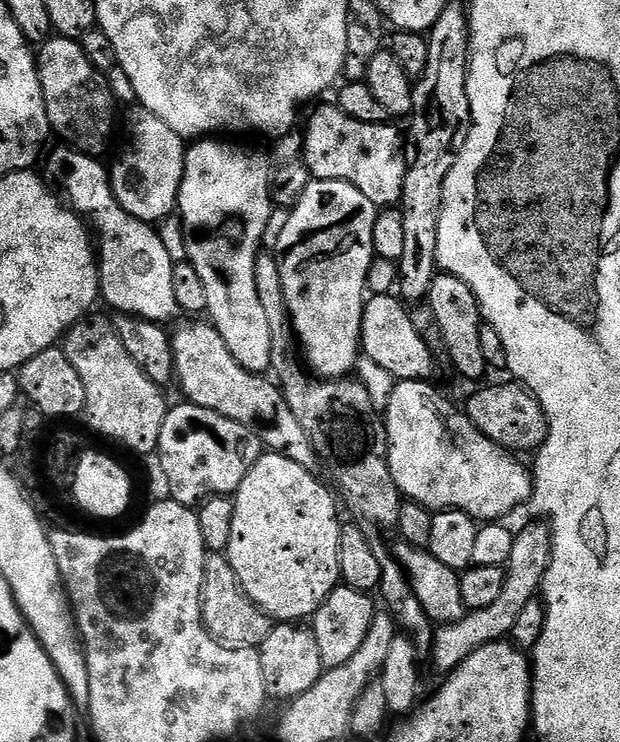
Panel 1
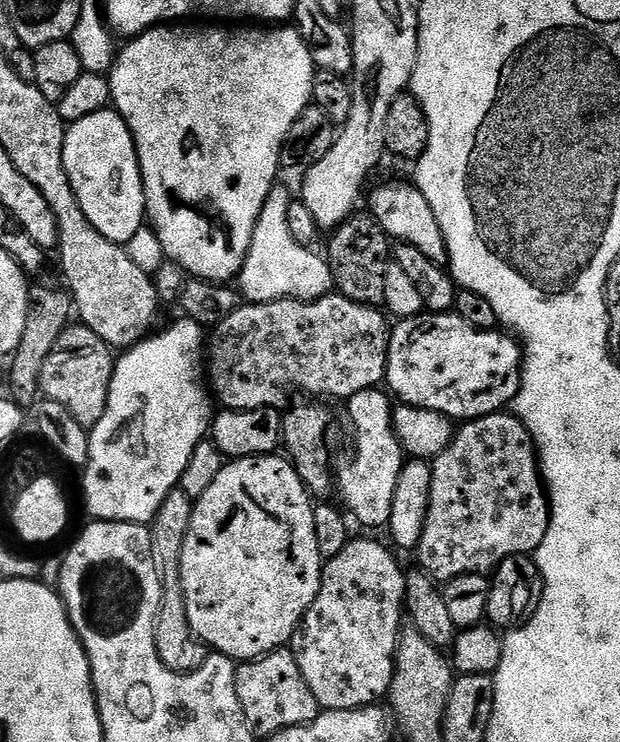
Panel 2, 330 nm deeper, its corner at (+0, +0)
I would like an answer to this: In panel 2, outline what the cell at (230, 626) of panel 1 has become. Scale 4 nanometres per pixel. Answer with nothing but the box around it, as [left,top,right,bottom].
[151,487,210,672]

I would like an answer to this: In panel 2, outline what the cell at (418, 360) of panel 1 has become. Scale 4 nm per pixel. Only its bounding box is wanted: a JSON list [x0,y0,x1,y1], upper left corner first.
[386,312,522,422]

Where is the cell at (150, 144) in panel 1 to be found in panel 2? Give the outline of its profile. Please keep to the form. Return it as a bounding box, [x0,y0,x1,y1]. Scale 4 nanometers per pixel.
[64,110,148,246]

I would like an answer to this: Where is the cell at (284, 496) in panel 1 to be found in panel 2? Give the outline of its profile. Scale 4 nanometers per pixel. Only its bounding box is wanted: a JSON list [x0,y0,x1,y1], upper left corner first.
[180,454,322,662]

